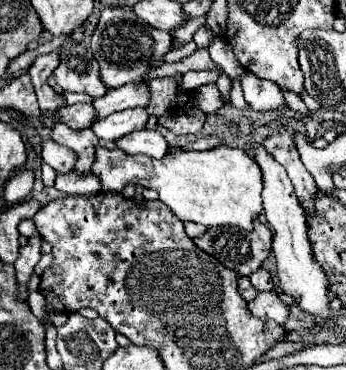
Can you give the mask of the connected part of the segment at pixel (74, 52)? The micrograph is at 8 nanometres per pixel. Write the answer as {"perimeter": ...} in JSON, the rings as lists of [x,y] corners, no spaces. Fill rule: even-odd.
{"perimeter":[[[67,42],[59,52],[59,66],[55,68],[57,84],[63,92],[87,92],[93,98],[105,96],[107,88],[99,78],[99,64],[81,42]]]}

